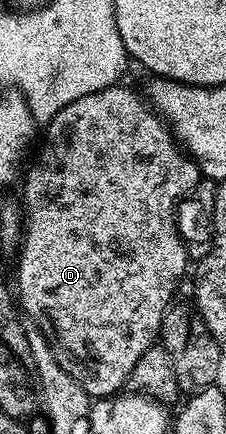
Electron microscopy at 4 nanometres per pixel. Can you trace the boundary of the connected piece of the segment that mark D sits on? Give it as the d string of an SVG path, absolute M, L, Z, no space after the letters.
M112 86L105 90L97 90L93 94L85 94L85 98L77 98L77 102L69 102L69 106L65 106L65 110L61 110L56 116L48 122L45 126L47 132L43 136L43 145L39 148L39 157L31 164L31 169L27 172L27 177L22 177L23 182L23 200L21 199L21 208L25 213L25 223L21 233L21 247L19 252L19 294L17 290L17 304L21 309L22 315L34 327L38 328L43 333L43 337L49 342L49 346L53 350L53 358L57 362L57 366L61 366L61 370L65 370L65 374L69 374L69 378L77 378L79 385L88 392L93 398L102 398L105 396L116 395L120 391L119 388L128 383L131 379L131 371L133 366L137 366L137 358L141 358L141 354L145 354L145 350L149 350L152 344L156 343L159 336L159 328L163 324L163 313L167 311L169 305L172 303L171 291L175 288L175 280L179 280L183 276L183 271L186 270L187 264L189 265L189 257L185 246L179 237L179 231L175 225L175 207L179 205L179 199L186 194L189 190L193 190L193 186L201 178L201 173L194 160L190 155L181 147L178 140L175 139L170 127L165 123L162 116L151 107L150 103L142 95L139 96L131 88L123 88L124 86Z

